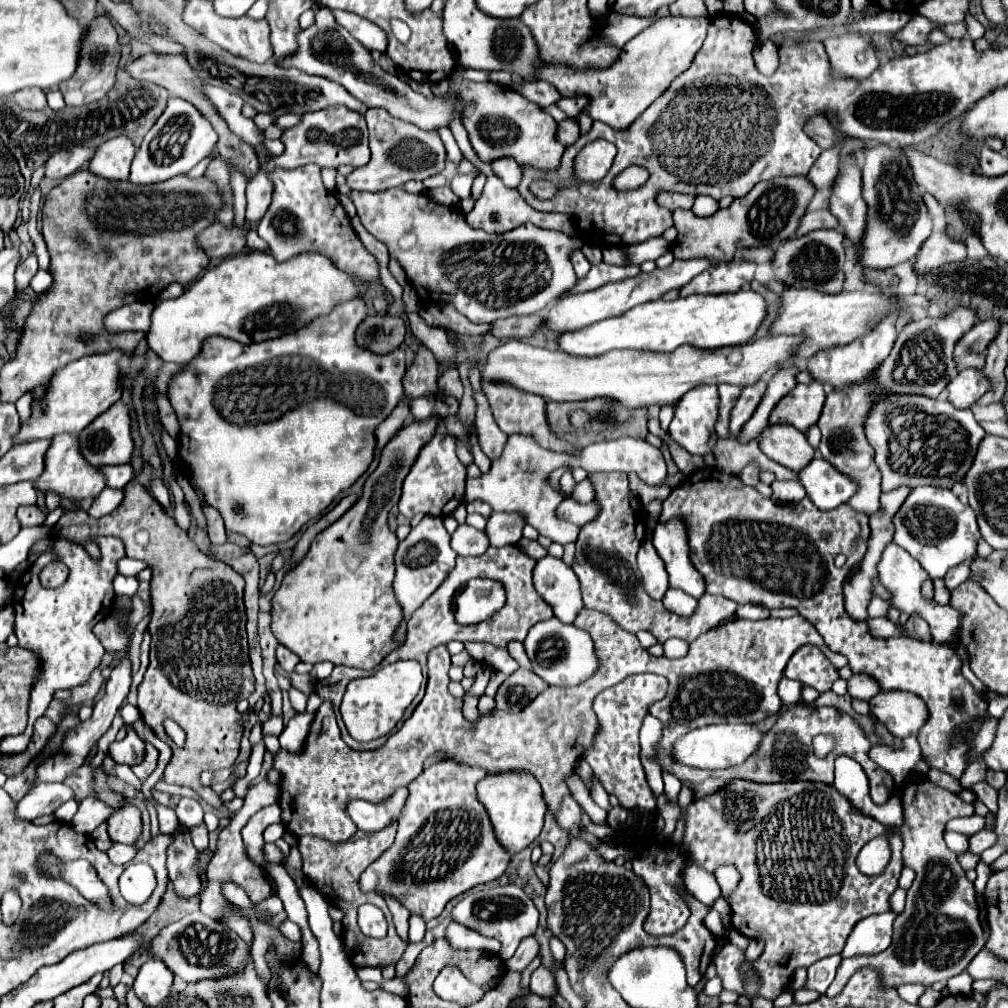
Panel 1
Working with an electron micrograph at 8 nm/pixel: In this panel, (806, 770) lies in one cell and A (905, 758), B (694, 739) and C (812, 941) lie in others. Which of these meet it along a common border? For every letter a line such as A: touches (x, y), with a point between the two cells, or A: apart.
A: touches (880, 765)
B: touches (754, 751)
C: touches (786, 781)

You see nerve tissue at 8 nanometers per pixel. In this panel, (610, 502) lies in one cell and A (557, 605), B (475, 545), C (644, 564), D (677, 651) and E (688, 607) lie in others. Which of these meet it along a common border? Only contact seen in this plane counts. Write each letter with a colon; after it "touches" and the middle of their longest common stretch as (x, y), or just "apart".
A: touches (579, 586)
B: apart
C: touches (641, 575)
D: touches (676, 637)
E: touches (679, 614)

